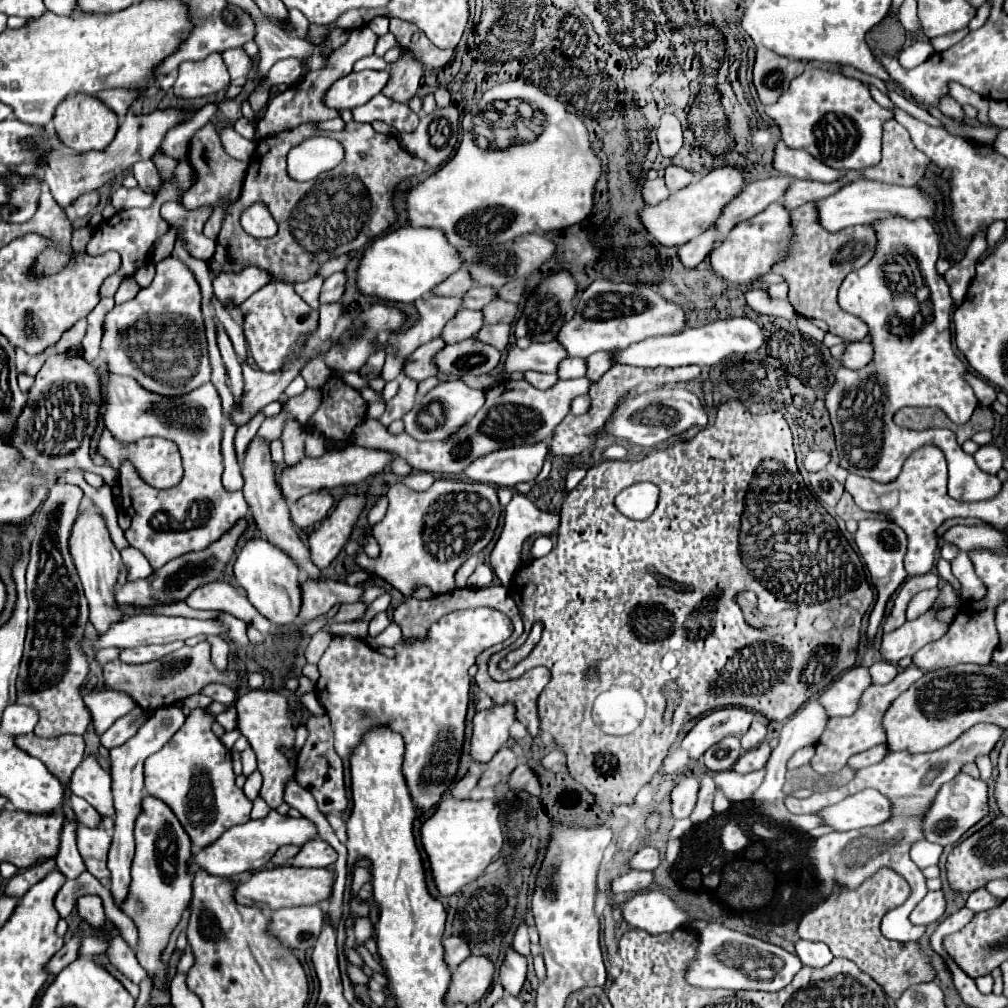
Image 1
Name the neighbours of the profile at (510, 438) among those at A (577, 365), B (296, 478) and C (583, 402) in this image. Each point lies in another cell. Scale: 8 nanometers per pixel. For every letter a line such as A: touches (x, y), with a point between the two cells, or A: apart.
A: touches (572, 378)
B: touches (373, 447)
C: touches (574, 398)

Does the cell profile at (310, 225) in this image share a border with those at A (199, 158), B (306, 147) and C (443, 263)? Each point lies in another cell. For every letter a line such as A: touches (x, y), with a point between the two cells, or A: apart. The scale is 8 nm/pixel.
A: touches (235, 202)
B: touches (323, 172)
C: touches (376, 238)

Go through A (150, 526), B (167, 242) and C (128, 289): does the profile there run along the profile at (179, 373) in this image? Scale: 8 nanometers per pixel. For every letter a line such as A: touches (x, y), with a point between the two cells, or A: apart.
A: touches (151, 389)
B: touches (164, 257)
C: touches (129, 300)

